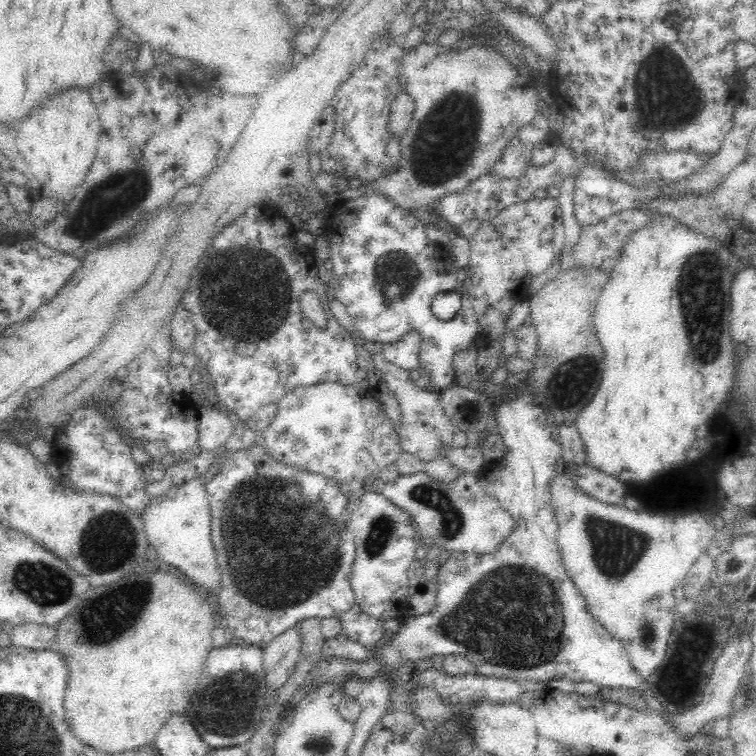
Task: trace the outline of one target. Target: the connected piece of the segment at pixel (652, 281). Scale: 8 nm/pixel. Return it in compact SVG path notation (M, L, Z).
M658 214L656 221L650 226L644 226L636 230L626 242L624 250L620 254L620 260L617 260L613 266L612 278L604 286L600 300L596 304L596 314L594 314L594 328L598 332L598 338L604 348L604 374L602 374L602 384L596 392L596 396L586 404L578 413L574 424L582 443L586 447L586 465L596 468L598 471L616 478L622 482L638 482L638 484L654 484L657 486L661 480L662 474L666 469L676 466L676 464L686 464L686 450L691 450L696 446L697 438L694 432L700 424L705 424L712 417L718 416L716 408L720 404L728 404L734 395L735 388L735 370L737 357L734 353L735 343L731 337L731 324L729 314L731 311L731 284L734 278L735 263L728 249L724 252L717 247L712 239L702 233L684 226L669 215Z

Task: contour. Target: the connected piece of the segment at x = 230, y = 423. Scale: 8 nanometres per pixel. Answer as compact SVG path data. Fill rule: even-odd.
M212 402L205 404L199 410L199 446L200 452L216 452L225 446L233 434L235 419Z

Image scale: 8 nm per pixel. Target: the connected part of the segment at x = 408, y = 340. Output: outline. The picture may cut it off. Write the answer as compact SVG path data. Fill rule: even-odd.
M412 330L394 344L379 345L379 358L407 371L419 368L421 342L421 336Z

